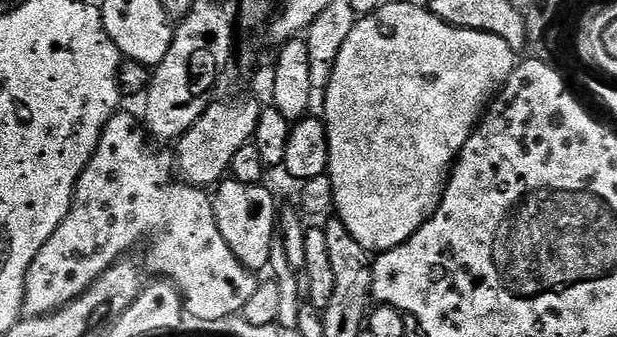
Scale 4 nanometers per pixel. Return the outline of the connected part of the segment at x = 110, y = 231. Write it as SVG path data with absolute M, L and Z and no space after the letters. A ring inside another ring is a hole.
M125 110L117 111L106 122L98 146L90 162L82 170L76 188L72 192L72 205L62 218L58 230L50 234L46 246L38 250L30 270L26 270L24 287L25 317L45 316L64 308L74 298L81 296L104 271L129 255L135 244L148 240L148 253L144 260L156 278L172 281L184 299L184 310L196 320L227 321L243 313L246 301L254 295L258 283L257 273L250 271L226 246L222 230L214 218L212 196L203 187L185 184L174 175L174 156L171 151L159 152L150 143L141 121Z

